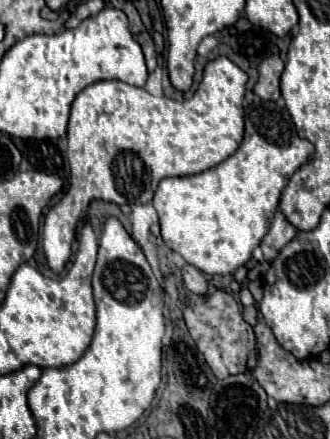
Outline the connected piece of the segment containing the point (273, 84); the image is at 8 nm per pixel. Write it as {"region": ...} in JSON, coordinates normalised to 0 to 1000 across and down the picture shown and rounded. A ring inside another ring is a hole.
{"region":[[[818,125],[806,130],[782,162],[788,162],[788,180],[770,198],[770,212],[806,230],[836,230],[848,226],[848,171],[855,171],[861,144],[842,125]]]}

